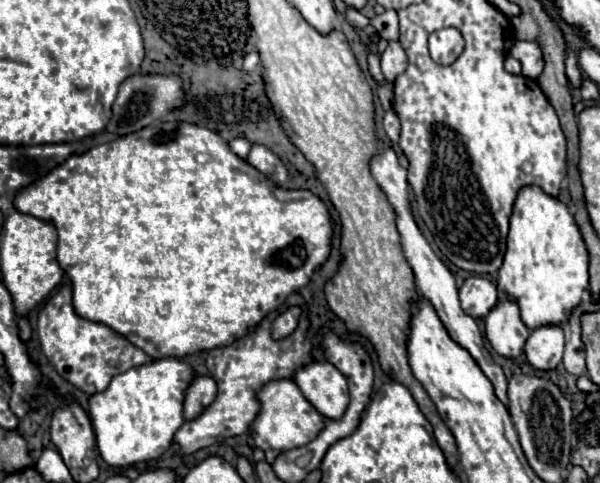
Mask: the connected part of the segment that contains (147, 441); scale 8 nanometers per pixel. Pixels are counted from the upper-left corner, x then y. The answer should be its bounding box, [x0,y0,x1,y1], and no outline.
[90,358,194,466]

